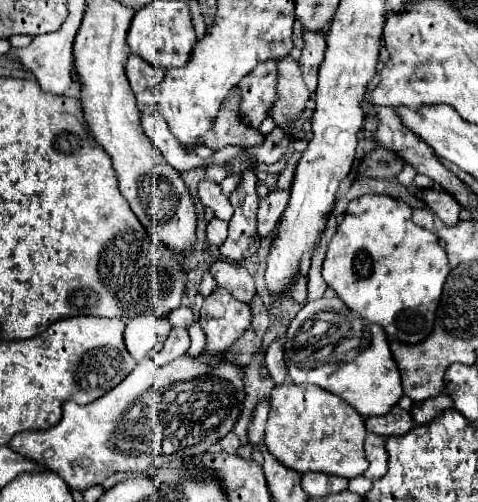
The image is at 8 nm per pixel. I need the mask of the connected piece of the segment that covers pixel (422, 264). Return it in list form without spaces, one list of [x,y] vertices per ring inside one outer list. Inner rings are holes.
[[[362,195],[350,201],[342,223],[338,225],[336,235],[332,237],[326,259],[324,259],[324,281],[336,291],[336,295],[370,323],[382,325],[388,337],[394,337],[404,343],[420,343],[434,325],[434,313],[442,295],[442,285],[450,273],[448,257],[438,237],[412,223],[412,207],[402,199],[390,195]]]

